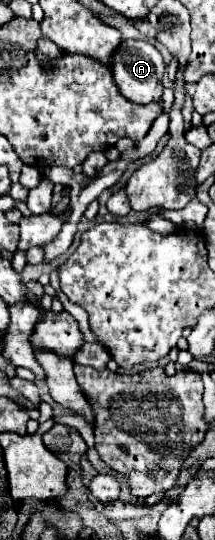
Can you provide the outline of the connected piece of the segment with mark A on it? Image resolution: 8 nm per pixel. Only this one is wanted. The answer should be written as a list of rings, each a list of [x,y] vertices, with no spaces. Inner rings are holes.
[[[126,39],[120,43],[120,47],[116,49],[114,59],[112,59],[112,75],[114,75],[114,81],[120,89],[120,93],[128,101],[138,103],[138,105],[148,105],[148,103],[160,101],[162,91],[164,91],[164,87],[162,87],[164,71],[166,71],[166,67],[164,67],[160,51],[148,41]]]

